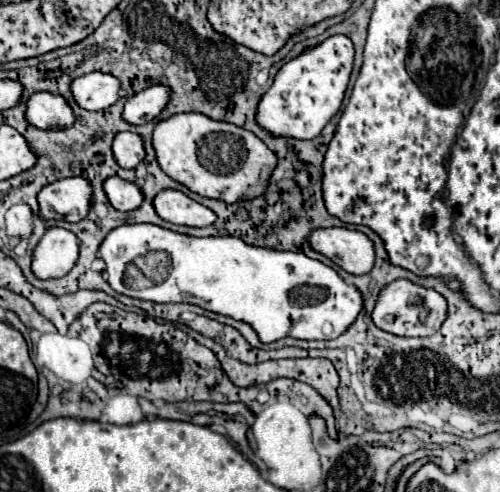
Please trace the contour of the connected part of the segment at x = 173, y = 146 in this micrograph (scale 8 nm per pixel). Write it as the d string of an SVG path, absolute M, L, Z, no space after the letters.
M200 112L174 114L158 122L154 130L154 148L160 168L172 180L200 196L216 198L226 204L262 196L278 166L278 156L254 132L230 122L212 120Z

